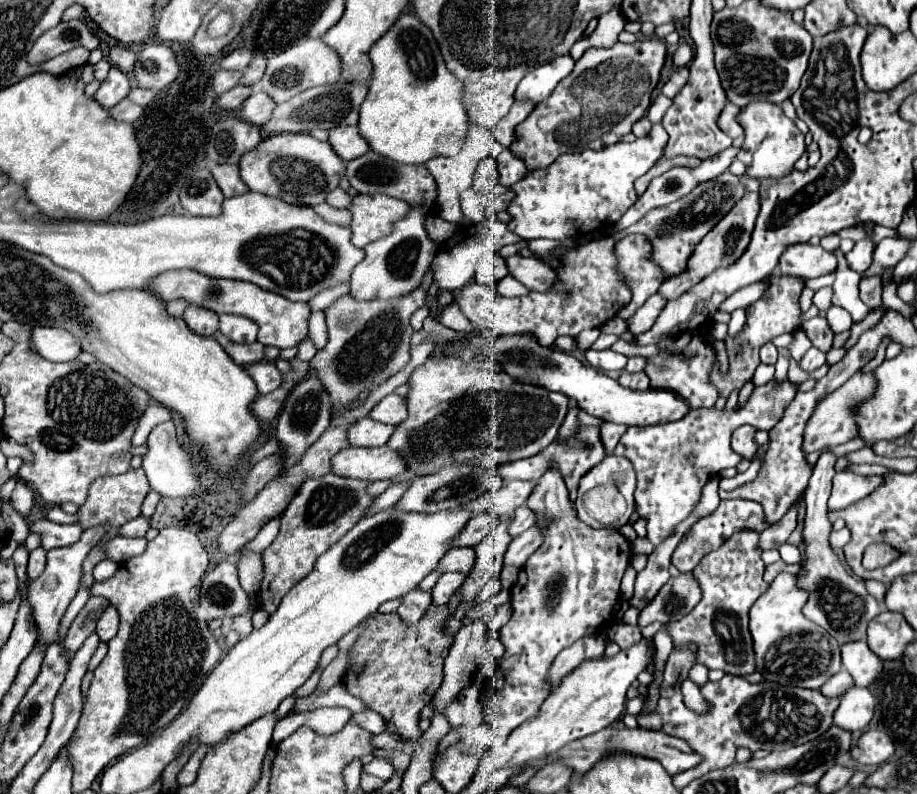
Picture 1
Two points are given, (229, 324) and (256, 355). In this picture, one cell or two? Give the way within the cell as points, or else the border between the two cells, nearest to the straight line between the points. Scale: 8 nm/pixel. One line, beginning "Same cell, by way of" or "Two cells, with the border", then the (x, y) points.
Two cells, with the border (219, 331), (223, 333), (223, 335), (225, 335), (227, 339), (230, 339), (235, 343), (251, 344), (257, 342)

